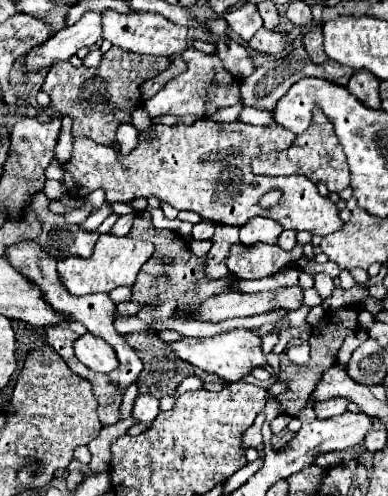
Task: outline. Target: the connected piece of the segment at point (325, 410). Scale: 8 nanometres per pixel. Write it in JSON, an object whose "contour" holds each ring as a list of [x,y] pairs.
{"contour":[[[332,398],[332,400],[326,400],[326,402],[316,402],[314,404],[316,418],[326,420],[326,418],[334,418],[338,414],[344,414],[346,404],[348,404],[348,400],[344,400],[344,398]]]}

